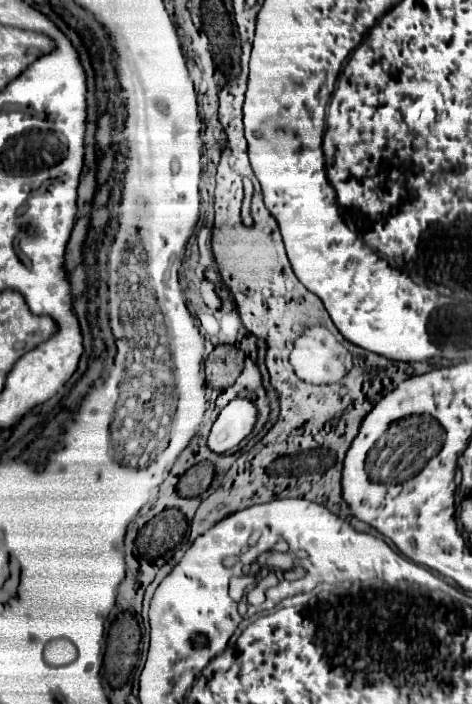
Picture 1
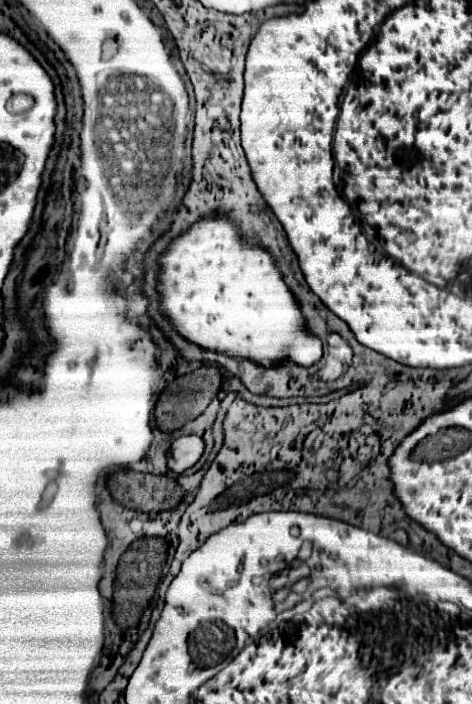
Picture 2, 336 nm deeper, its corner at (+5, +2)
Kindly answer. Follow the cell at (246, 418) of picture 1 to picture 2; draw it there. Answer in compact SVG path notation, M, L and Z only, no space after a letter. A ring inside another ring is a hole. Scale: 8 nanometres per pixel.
M187 434L187 436L179 436L169 450L169 470L181 474L185 470L189 470L193 464L197 464L201 460L205 452L205 440L197 434Z

